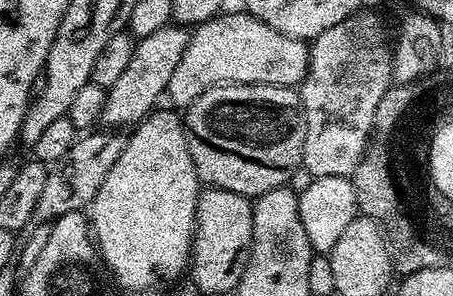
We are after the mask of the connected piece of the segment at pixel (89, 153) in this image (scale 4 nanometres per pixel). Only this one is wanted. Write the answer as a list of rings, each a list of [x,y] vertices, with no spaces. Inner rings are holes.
[[[91,130],[80,135],[69,150],[69,154],[57,158],[57,162],[48,167],[41,198],[37,198],[34,215],[36,221],[51,222],[57,214],[90,209],[91,203],[97,198],[97,190],[101,190],[101,182],[105,182],[105,174],[113,170],[113,162],[121,158],[121,150],[125,150],[127,145],[127,136],[122,131],[99,131]]]

